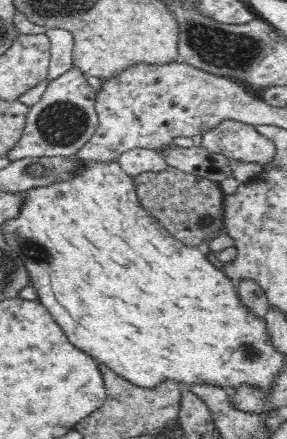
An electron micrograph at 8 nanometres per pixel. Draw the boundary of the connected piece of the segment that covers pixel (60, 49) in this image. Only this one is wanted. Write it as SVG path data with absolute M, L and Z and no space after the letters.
M62 28L47 29L45 35L51 42L51 57L47 80L54 81L74 68L73 60L71 59L73 35Z

